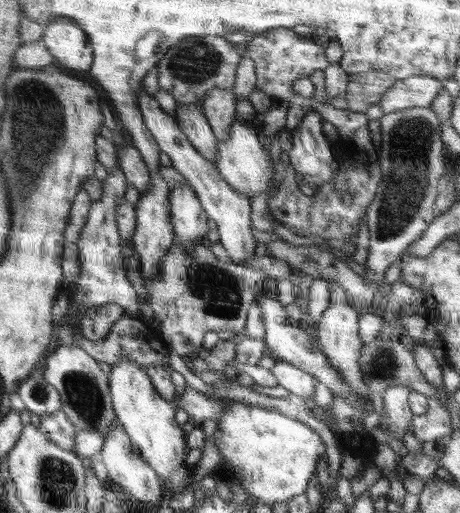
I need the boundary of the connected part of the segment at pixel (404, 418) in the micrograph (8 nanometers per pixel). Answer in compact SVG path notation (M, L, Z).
M393 385L383 393L384 414L388 416L387 428L394 438L403 439L414 416L409 408L411 390L403 385Z

